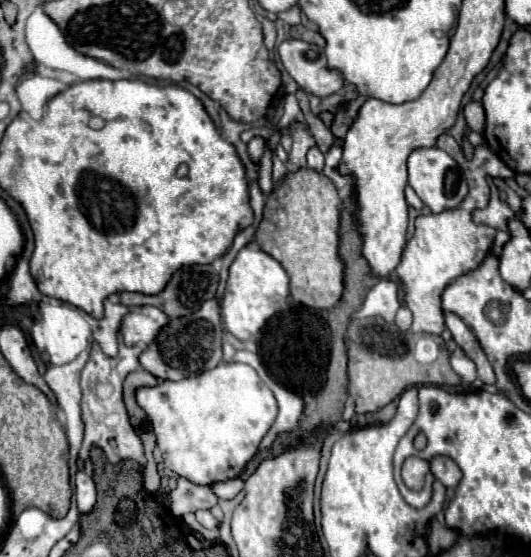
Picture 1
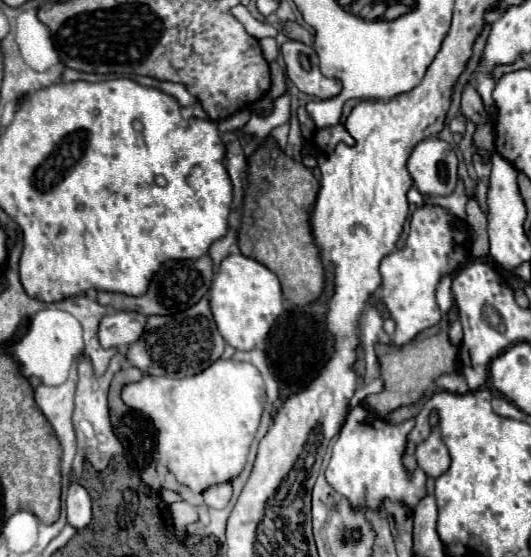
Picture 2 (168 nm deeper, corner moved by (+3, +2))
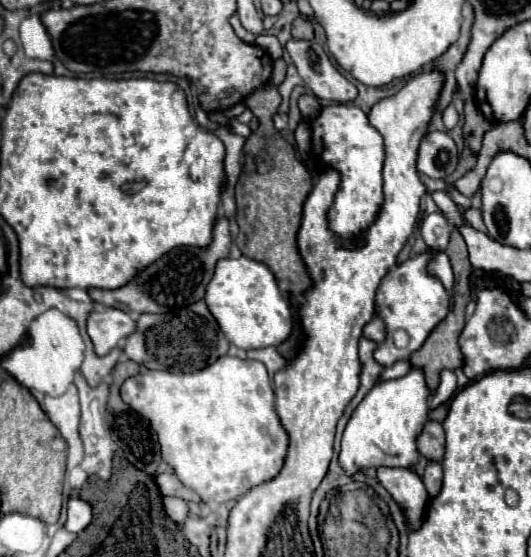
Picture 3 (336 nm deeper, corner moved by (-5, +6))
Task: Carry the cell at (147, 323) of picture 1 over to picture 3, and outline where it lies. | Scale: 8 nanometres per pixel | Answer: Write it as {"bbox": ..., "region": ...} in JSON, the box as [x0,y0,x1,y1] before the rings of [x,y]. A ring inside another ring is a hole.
{"bbox":[87,308,135,356],"region":[[[105,308],[101,312],[93,310],[87,316],[87,334],[97,356],[105,356],[109,350],[117,348],[133,330],[135,320],[123,310]]]}

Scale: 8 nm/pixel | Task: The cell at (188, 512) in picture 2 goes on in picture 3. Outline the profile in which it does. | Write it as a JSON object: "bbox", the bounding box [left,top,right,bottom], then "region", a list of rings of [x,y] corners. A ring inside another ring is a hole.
{"bbox":[163,496,189,524],"region":[[[163,496],[163,508],[167,512],[167,516],[177,522],[177,524],[183,524],[183,520],[187,518],[189,514],[189,506],[185,500],[181,498],[173,498],[173,496]]]}

